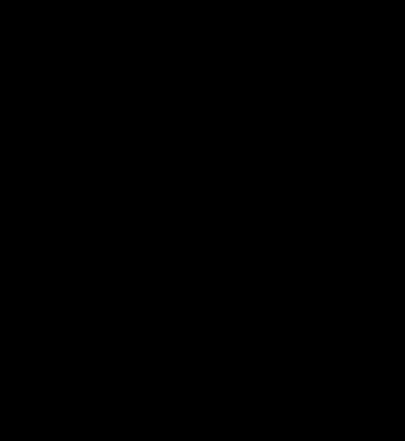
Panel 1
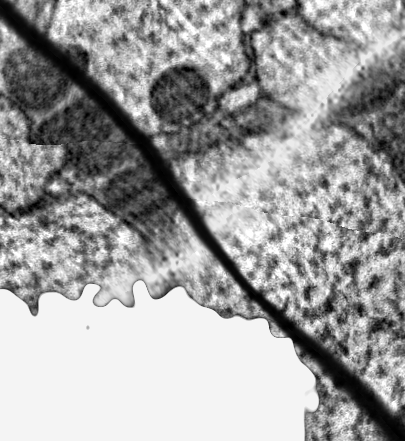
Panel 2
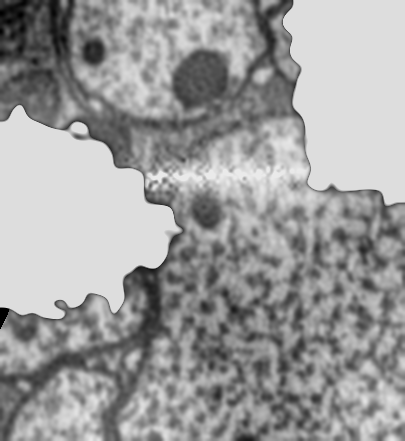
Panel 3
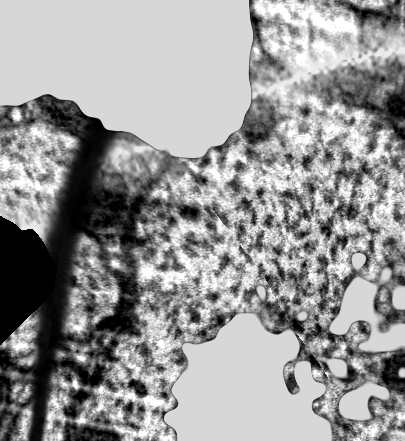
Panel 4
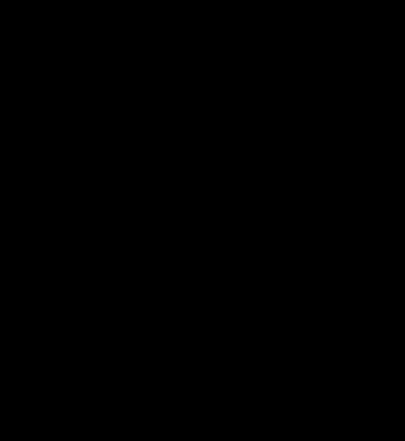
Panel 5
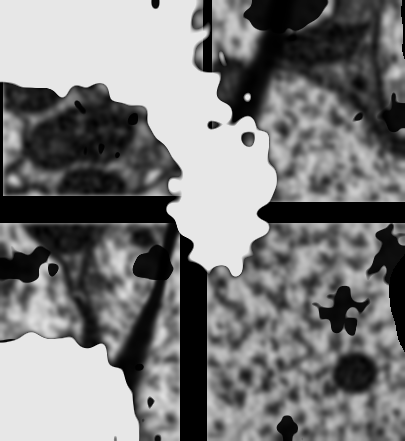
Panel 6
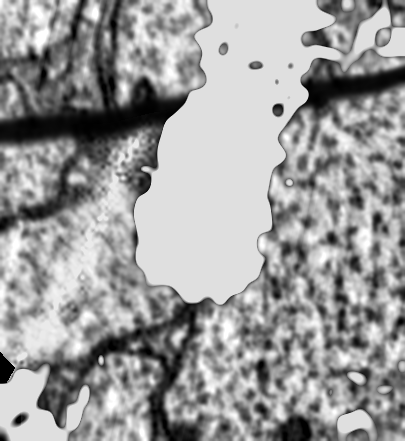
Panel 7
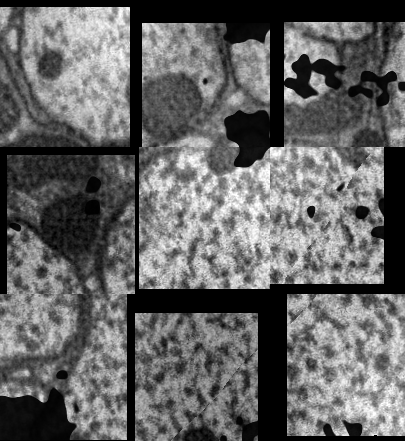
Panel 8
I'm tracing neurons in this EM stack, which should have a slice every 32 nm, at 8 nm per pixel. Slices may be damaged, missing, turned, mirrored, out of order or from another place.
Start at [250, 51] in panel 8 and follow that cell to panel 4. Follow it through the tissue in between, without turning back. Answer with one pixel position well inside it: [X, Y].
[304, 30]

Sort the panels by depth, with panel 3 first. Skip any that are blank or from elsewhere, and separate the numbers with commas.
3, 7, 2, 6, 4, 8

